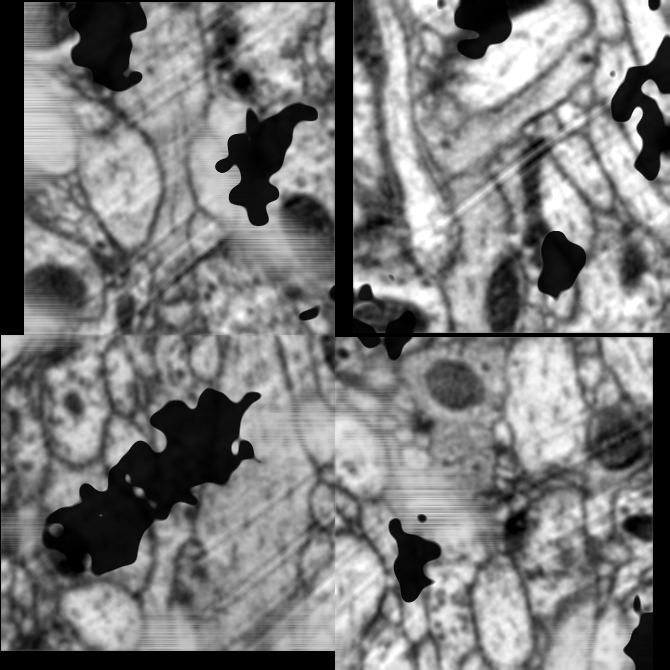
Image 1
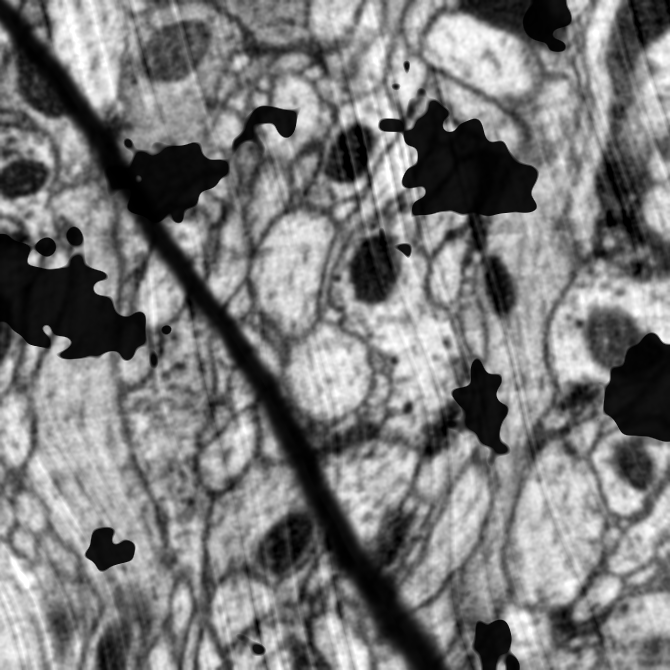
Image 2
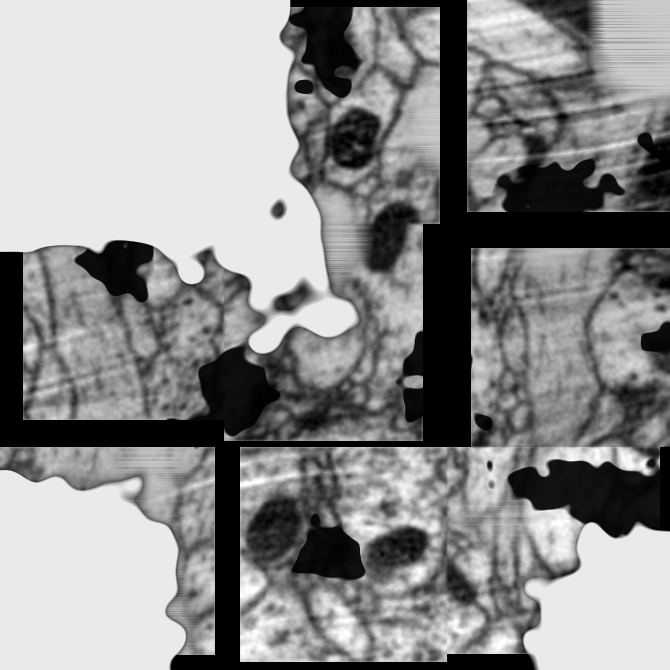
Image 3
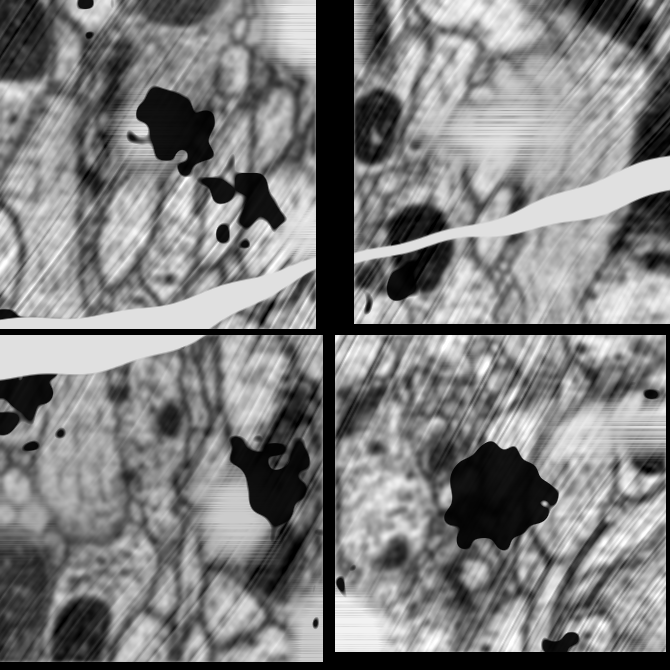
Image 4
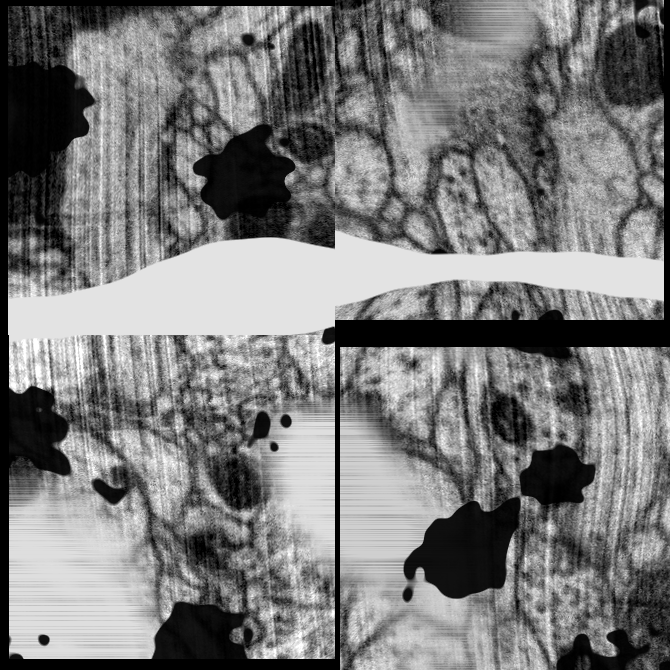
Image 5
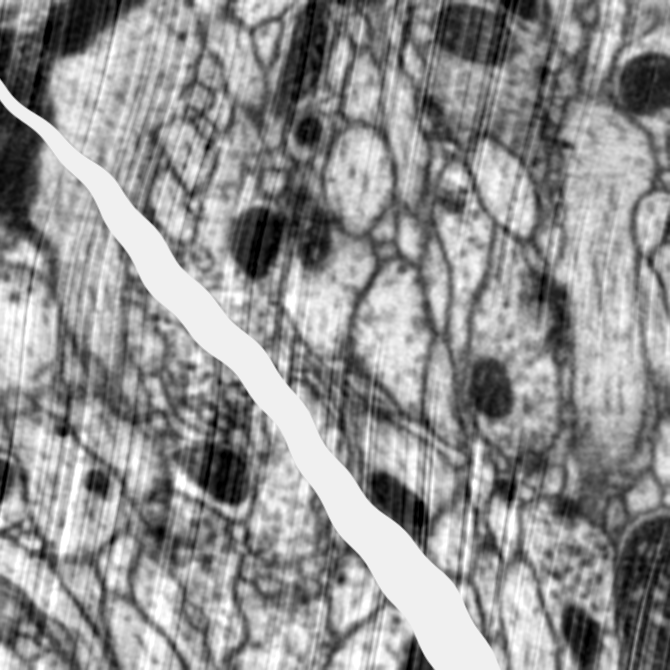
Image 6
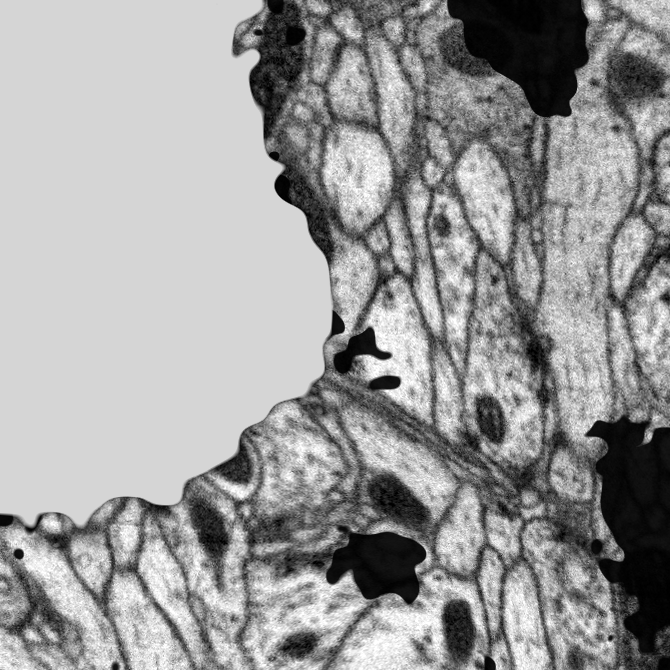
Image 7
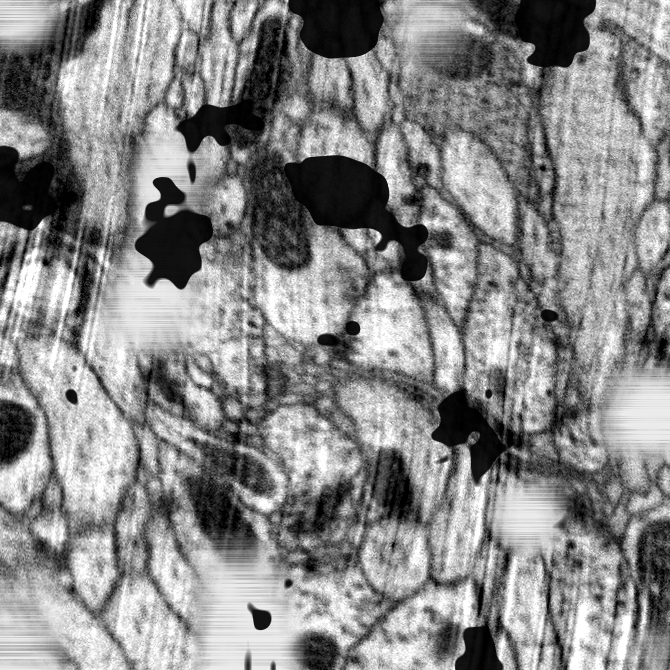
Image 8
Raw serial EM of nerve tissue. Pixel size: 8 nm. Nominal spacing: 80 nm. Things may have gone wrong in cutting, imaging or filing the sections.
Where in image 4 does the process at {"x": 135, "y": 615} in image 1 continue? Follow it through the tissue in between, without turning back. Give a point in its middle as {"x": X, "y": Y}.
{"x": 230, "y": 609}

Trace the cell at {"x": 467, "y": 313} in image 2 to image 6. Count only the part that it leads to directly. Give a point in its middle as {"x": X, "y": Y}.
{"x": 149, "y": 349}

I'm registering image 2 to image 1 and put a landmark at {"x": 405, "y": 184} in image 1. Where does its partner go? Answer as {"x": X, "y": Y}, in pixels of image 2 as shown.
{"x": 596, "y": 179}

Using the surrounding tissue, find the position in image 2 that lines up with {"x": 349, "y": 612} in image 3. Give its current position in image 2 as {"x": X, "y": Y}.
{"x": 348, "y": 623}

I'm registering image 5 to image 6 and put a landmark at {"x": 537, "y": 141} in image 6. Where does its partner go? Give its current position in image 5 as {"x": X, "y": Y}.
{"x": 528, "y": 130}

